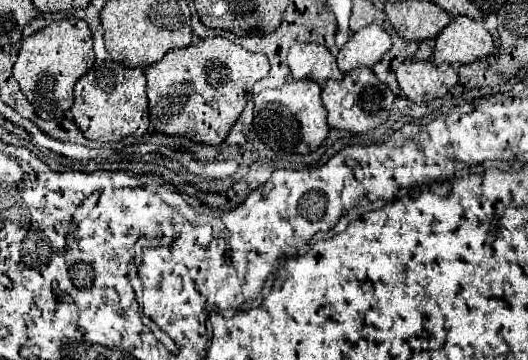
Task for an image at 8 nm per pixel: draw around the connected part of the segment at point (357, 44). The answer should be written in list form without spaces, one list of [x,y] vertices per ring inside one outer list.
[[[366,26],[352,34],[338,54],[338,68],[348,74],[356,68],[372,68],[390,50],[390,36],[380,26]]]

